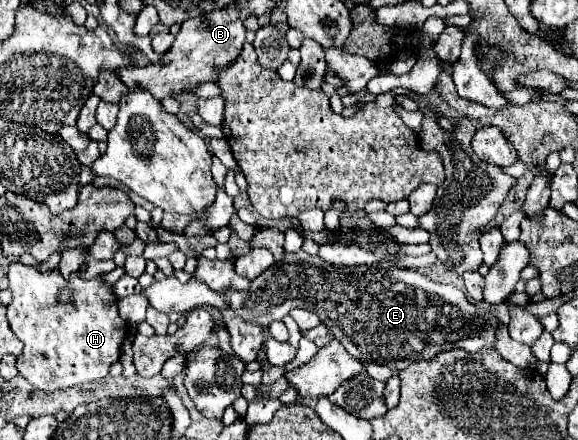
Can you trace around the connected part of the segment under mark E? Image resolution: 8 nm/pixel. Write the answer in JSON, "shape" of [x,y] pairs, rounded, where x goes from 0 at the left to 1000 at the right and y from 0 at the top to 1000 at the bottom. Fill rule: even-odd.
{"shape":[[[529,573],[516,577],[491,577],[484,595],[474,595],[464,614],[457,614],[426,664],[391,659],[391,668],[370,668],[353,641],[343,632],[329,632],[325,645],[311,645],[308,632],[284,632],[280,641],[266,641],[263,650],[249,655],[246,668],[256,677],[256,691],[273,709],[325,709],[349,695],[367,700],[401,700],[408,714],[426,723],[429,732],[446,732],[450,741],[464,741],[474,727],[488,727],[491,714],[505,709],[509,700],[547,705],[557,736],[574,755],[574,764],[623,823],[651,823],[671,827],[678,841],[696,841],[713,823],[744,818],[765,795],[779,791],[803,791],[810,800],[830,795],[834,786],[855,786],[855,750],[862,727],[848,718],[841,705],[824,700],[817,686],[806,682],[796,655],[779,645],[758,645],[744,632],[723,623],[720,614],[682,609],[682,605],[578,605],[561,595],[554,582],[536,582]],[[737,682],[747,682],[747,695],[737,695]]]}

